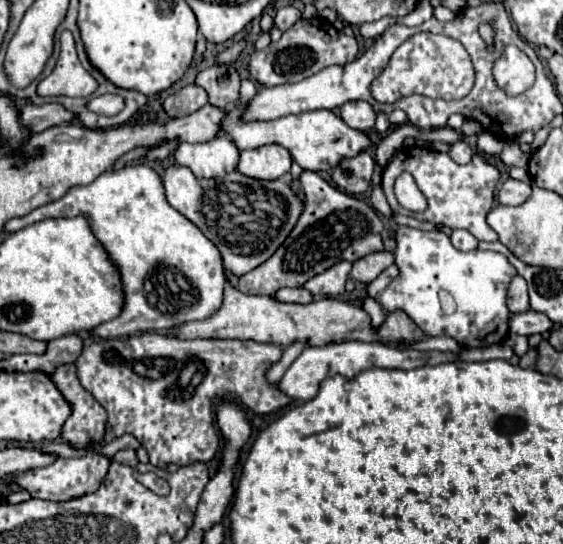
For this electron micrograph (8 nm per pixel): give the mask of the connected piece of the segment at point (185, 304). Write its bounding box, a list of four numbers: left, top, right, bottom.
[40,164,228,338]

